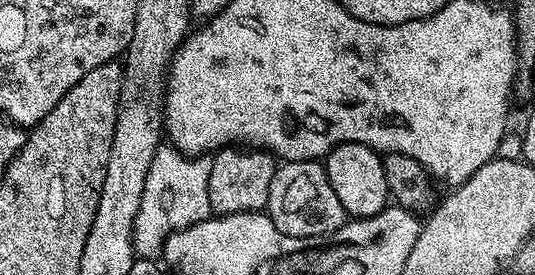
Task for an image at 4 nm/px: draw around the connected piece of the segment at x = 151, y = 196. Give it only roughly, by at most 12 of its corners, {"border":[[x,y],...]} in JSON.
{"border":[[156,149],[134,231],[141,259],[213,217],[207,157]]}

